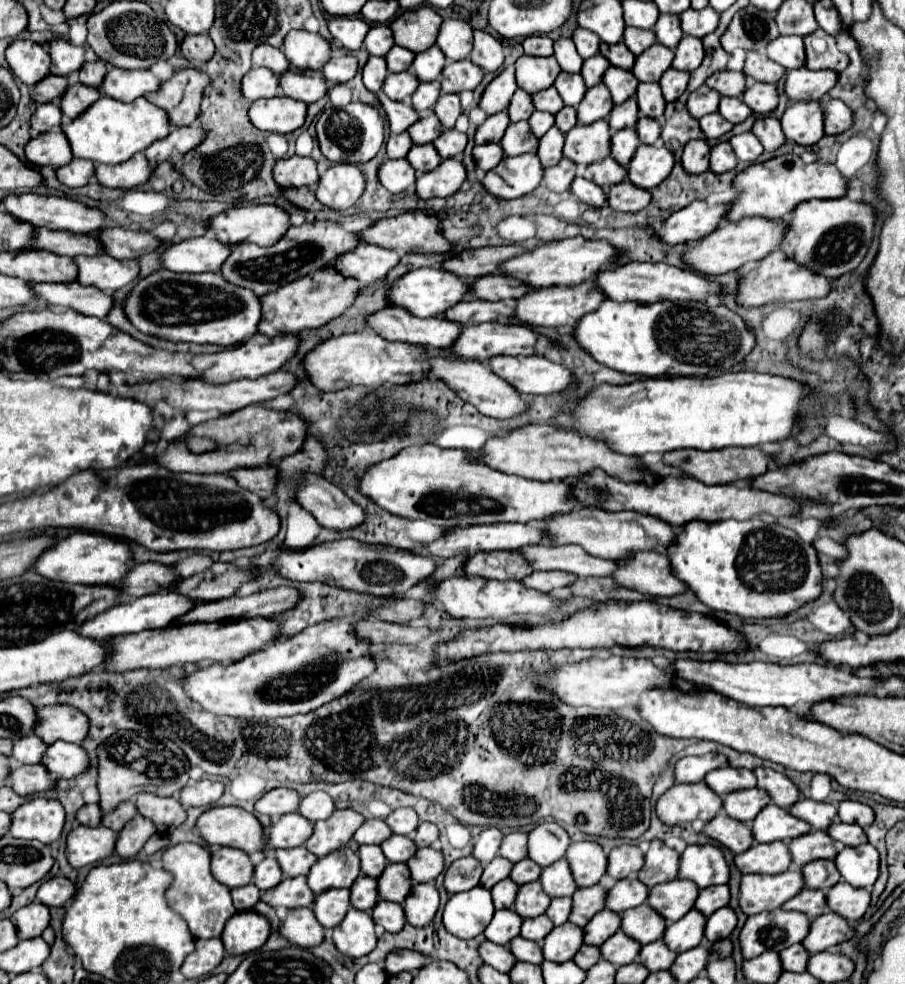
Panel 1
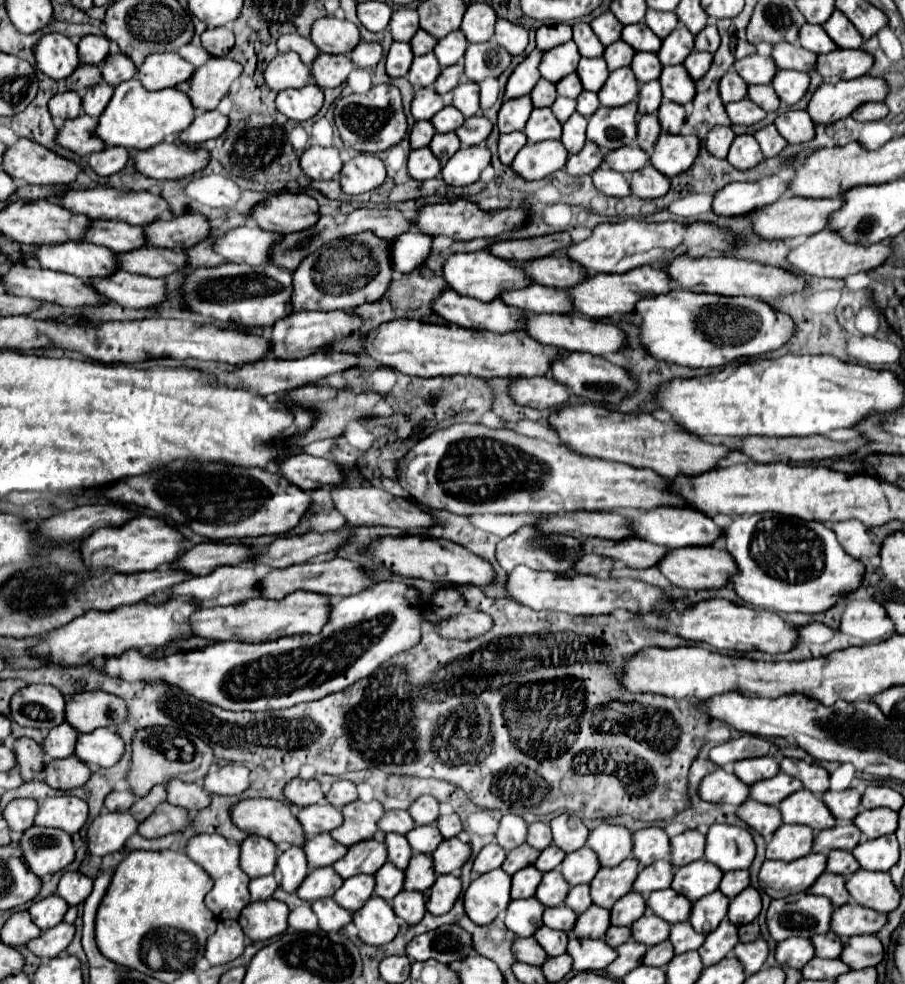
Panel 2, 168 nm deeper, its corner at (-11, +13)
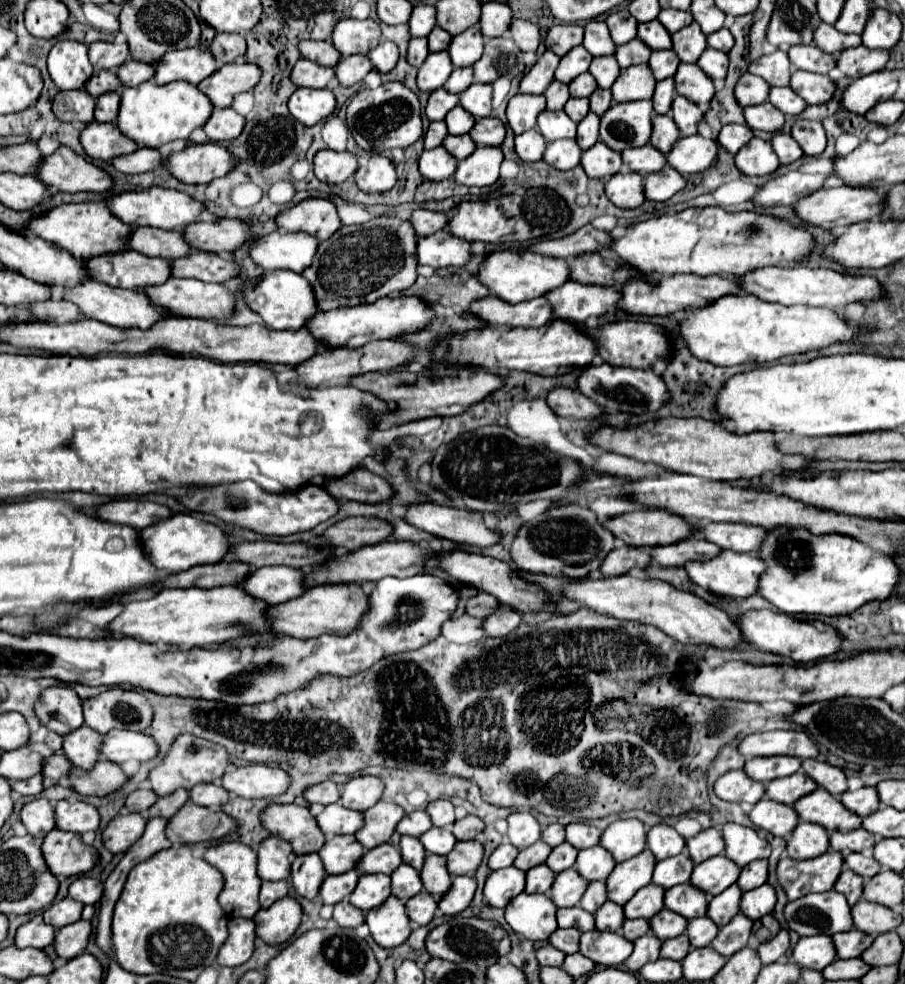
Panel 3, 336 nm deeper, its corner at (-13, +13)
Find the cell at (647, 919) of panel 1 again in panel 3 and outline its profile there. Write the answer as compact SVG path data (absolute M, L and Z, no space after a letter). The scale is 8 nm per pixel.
M681 883L665 893L665 907L683 915L685 919L703 917L707 913L707 895L691 883Z

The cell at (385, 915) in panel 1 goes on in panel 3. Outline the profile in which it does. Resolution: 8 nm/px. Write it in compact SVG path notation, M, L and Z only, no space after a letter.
M425 891L407 901L407 915L417 925L427 925L435 917L435 911L437 911L437 897Z

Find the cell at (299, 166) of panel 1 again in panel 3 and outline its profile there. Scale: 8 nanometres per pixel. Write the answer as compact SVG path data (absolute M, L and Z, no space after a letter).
M319 151L315 155L315 177L319 181L339 185L347 181L357 171L357 155L353 153L339 153L339 151Z

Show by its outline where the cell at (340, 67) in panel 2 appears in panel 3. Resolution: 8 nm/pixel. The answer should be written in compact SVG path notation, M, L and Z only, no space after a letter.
M351 55L351 57L343 57L339 61L339 65L335 67L335 77L341 85L351 87L355 83L361 83L369 71L373 71L373 65L367 57Z

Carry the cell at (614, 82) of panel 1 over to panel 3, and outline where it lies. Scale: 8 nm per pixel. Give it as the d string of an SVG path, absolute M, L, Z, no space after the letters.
M671 49L669 51L653 51L651 53L651 59L649 59L651 71L655 73L655 79L657 81L663 81L667 77L673 77L677 73L679 63L681 61L679 61L677 53L673 53Z

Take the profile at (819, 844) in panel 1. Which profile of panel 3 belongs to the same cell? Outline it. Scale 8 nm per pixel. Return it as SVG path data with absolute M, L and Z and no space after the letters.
M855 829L855 831L839 831L839 833L831 833L831 849L847 855L853 851L871 851L875 845L877 837L871 835L869 831Z

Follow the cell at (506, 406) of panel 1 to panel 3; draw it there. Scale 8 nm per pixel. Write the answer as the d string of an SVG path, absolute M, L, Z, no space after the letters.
M555 387L547 395L549 407L559 415L559 417L573 417L573 419L599 419L603 415L601 407L595 405L589 397L579 393L577 389L567 389L567 387Z

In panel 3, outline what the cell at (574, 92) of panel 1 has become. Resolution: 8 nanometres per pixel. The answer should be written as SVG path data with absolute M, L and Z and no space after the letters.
M611 55L611 57L595 57L589 71L597 79L597 85L601 89L609 89L615 83L615 79L619 77L621 67L619 67L617 59Z

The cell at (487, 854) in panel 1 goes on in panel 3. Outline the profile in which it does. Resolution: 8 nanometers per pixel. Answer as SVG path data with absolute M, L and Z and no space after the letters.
M511 813L509 815L509 841L517 849L525 849L541 839L541 825L531 813Z

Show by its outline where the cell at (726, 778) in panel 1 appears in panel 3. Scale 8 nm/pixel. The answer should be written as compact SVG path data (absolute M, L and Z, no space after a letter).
M753 757L745 763L745 771L755 781L773 781L777 777L793 775L801 769L799 757Z

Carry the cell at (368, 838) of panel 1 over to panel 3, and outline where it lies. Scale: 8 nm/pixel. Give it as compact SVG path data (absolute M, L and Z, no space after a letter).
M413 811L409 815L403 817L403 821L399 821L397 831L401 835L411 835L411 837L421 837L425 831L429 831L433 827L431 817L427 815L427 811Z

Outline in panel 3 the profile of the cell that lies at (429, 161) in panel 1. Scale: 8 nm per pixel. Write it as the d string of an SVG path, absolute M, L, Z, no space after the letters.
M447 135L447 141L443 141L443 147L445 147L449 153L453 153L453 157L457 157L457 161L469 157L469 155L477 149L475 141L473 141L469 135L457 135L457 137Z

